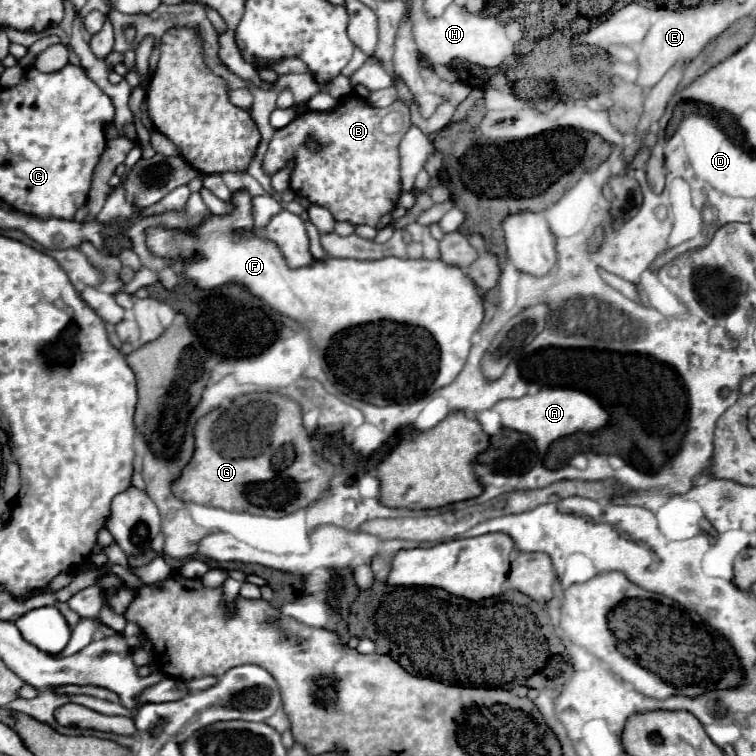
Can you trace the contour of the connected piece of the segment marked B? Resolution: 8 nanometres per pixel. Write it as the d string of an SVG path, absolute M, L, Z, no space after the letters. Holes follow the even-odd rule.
M353 93L353 97L339 101L333 111L305 111L285 129L275 131L263 159L263 171L273 175L293 159L291 189L297 195L327 207L337 221L377 227L381 217L391 213L401 197L399 141L409 127L409 107L403 101L379 109ZM393 111L401 115L401 125L397 131L385 133L383 119ZM309 137L319 143L317 151L307 149Z

